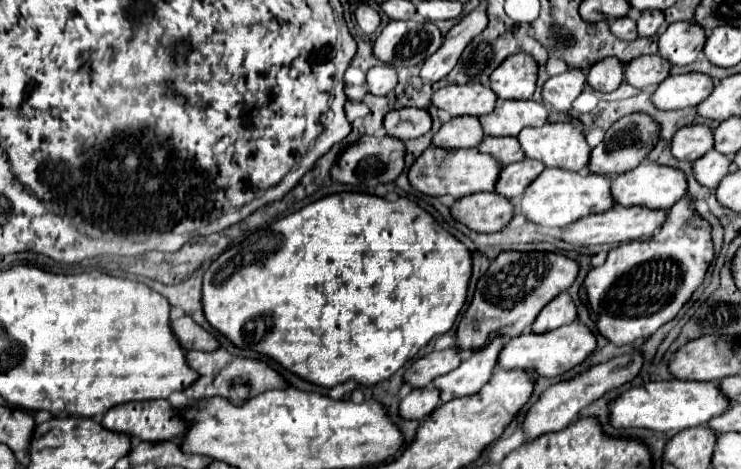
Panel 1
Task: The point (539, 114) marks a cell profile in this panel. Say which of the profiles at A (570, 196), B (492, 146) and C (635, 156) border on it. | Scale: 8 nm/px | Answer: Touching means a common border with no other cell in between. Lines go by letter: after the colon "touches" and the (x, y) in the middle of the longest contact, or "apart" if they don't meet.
A: apart
B: touches (499, 136)
C: apart

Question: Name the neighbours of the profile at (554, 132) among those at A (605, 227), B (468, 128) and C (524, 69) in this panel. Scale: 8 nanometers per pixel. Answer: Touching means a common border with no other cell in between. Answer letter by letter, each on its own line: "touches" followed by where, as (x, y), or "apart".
A: apart
B: apart
C: apart

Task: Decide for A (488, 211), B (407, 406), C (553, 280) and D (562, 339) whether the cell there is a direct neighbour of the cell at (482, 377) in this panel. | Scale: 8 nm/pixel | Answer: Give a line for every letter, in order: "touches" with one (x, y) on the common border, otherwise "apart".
A: apart
B: touches (437, 391)
C: touches (484, 345)
D: touches (498, 354)

